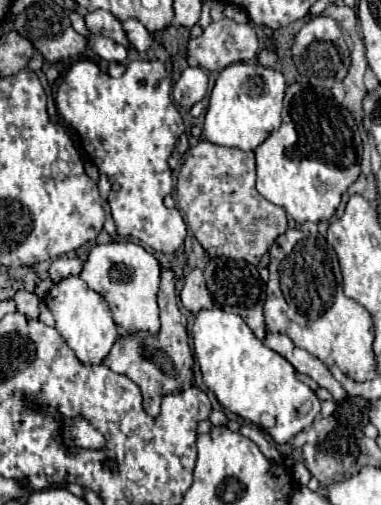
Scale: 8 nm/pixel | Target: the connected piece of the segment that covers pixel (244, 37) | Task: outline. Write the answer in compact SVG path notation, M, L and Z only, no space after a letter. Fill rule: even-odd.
M220 19L216 23L210 23L204 33L196 39L190 39L188 43L188 55L206 71L222 71L224 67L232 65L232 63L238 63L238 61L250 61L256 57L258 53L258 37L256 37L256 31L250 23L246 25L240 25L232 19Z

